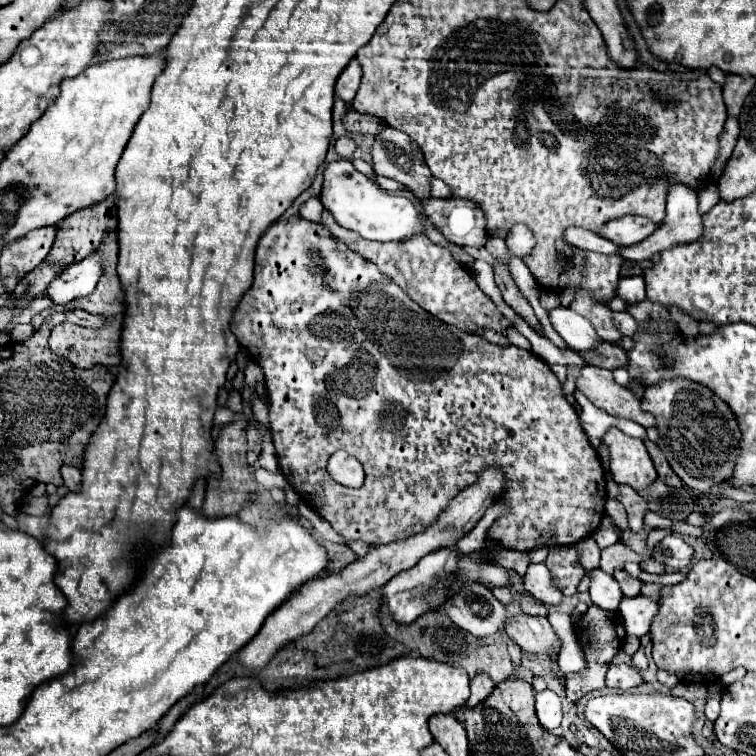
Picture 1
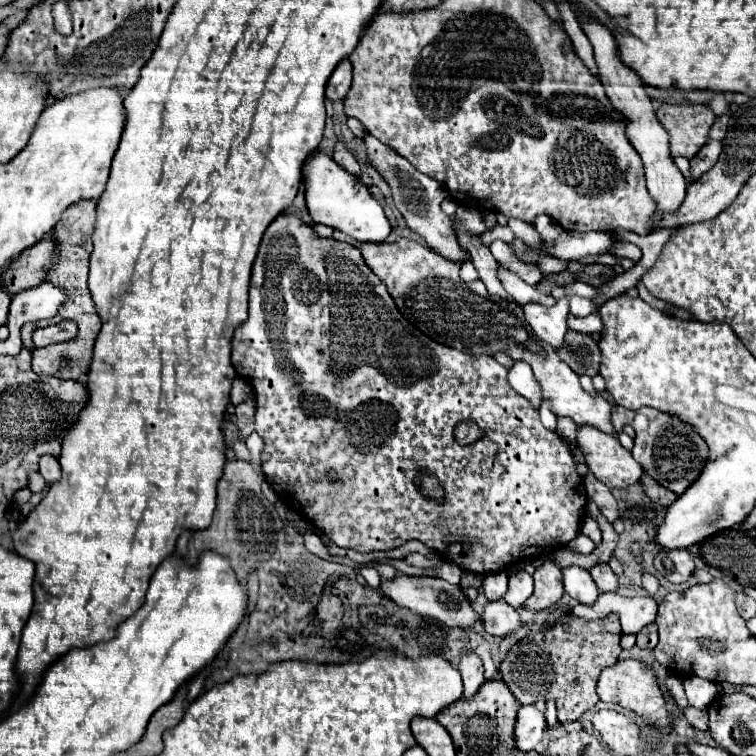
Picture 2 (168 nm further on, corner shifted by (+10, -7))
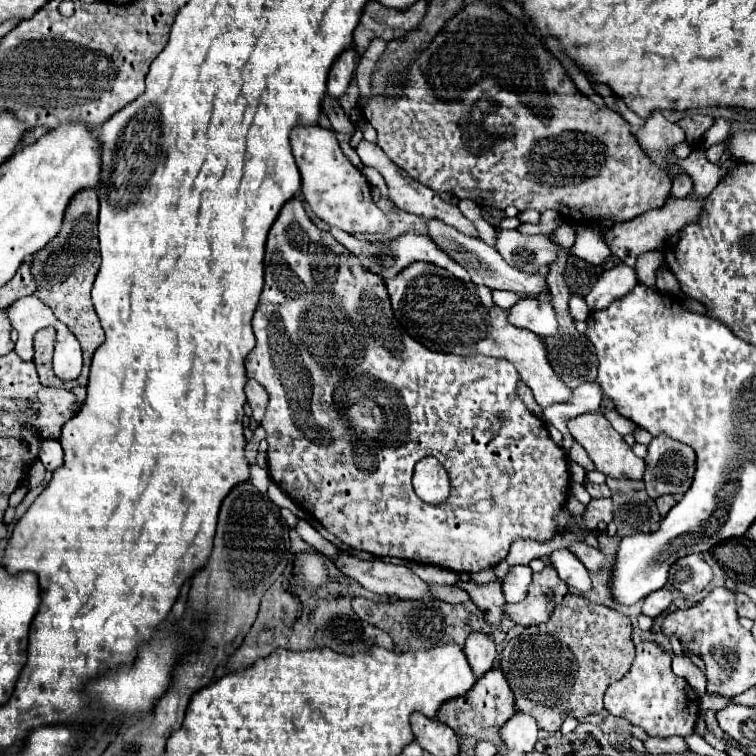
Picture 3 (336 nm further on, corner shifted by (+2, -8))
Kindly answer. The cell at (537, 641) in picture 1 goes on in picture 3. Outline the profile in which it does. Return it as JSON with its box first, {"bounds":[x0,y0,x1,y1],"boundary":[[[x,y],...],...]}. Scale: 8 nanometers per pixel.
{"bounds":[461,580,505,624],"boundary":[[[473,580],[461,584],[461,588],[469,594],[471,602],[483,612],[483,618],[487,624],[497,624],[505,614],[503,614],[503,592],[501,592],[501,582],[489,582],[489,584],[477,584]]]}

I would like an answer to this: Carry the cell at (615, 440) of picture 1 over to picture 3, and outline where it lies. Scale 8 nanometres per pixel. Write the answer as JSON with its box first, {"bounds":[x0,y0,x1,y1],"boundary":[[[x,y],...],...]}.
{"bounds":[567,414,645,480],"boundary":[[[581,414],[581,416],[575,416],[575,418],[567,420],[567,428],[569,428],[573,440],[577,440],[585,448],[585,452],[593,460],[595,468],[599,472],[603,472],[605,476],[611,476],[611,478],[629,478],[629,480],[641,480],[643,478],[643,470],[645,470],[643,460],[633,454],[633,450],[613,430],[611,422],[603,414]]]}

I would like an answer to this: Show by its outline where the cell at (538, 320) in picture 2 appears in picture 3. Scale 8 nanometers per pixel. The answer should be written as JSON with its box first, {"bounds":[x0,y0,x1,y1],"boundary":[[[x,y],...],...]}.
{"bounds":[507,298,559,338],"boundary":[[[523,298],[515,302],[507,310],[507,320],[517,328],[527,328],[533,334],[539,334],[541,338],[557,334],[559,328],[553,306],[549,302],[541,302],[533,298]]]}

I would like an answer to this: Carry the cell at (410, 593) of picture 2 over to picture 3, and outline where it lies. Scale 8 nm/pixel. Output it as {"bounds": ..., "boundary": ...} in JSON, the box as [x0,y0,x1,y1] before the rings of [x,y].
{"bounds":[335,550,431,600],"boundary":[[[339,550],[339,558],[335,566],[349,578],[357,580],[363,588],[375,594],[389,594],[403,600],[415,600],[423,596],[431,596],[427,584],[415,576],[405,566],[393,566],[385,564],[381,560],[365,562],[355,556],[351,556],[345,550]]]}

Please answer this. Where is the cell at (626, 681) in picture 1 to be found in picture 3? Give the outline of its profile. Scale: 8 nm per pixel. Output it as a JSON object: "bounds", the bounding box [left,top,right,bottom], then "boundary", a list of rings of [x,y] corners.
{"bounds":[605,642,701,736],"boundary":[[[639,642],[631,672],[615,682],[605,692],[605,710],[613,716],[623,716],[635,726],[641,726],[649,736],[689,736],[695,732],[695,722],[701,714],[699,696],[679,676],[671,672],[671,654],[655,642]]]}

